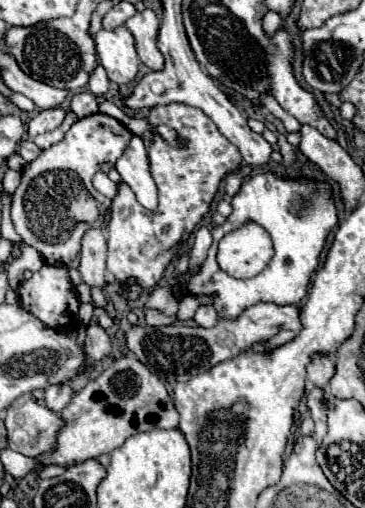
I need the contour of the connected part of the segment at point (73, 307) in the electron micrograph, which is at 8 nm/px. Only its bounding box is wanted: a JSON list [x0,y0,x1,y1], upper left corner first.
[19,265,79,329]

